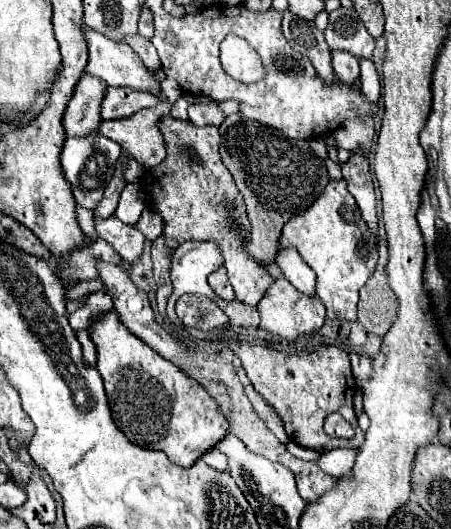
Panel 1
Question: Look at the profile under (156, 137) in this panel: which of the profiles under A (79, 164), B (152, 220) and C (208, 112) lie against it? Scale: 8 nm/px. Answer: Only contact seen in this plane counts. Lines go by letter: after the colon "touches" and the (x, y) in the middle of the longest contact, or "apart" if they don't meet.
A: touches (111, 138)
B: apart
C: apart

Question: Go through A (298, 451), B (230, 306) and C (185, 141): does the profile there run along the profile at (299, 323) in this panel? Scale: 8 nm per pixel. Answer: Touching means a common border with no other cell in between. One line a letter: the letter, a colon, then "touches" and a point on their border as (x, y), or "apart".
A: apart
B: touches (259, 315)
C: touches (264, 292)

